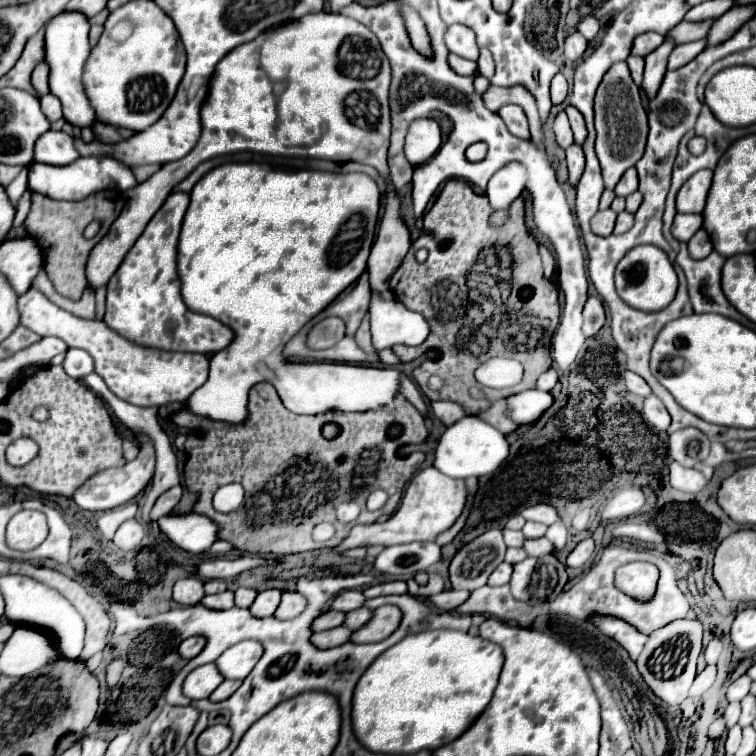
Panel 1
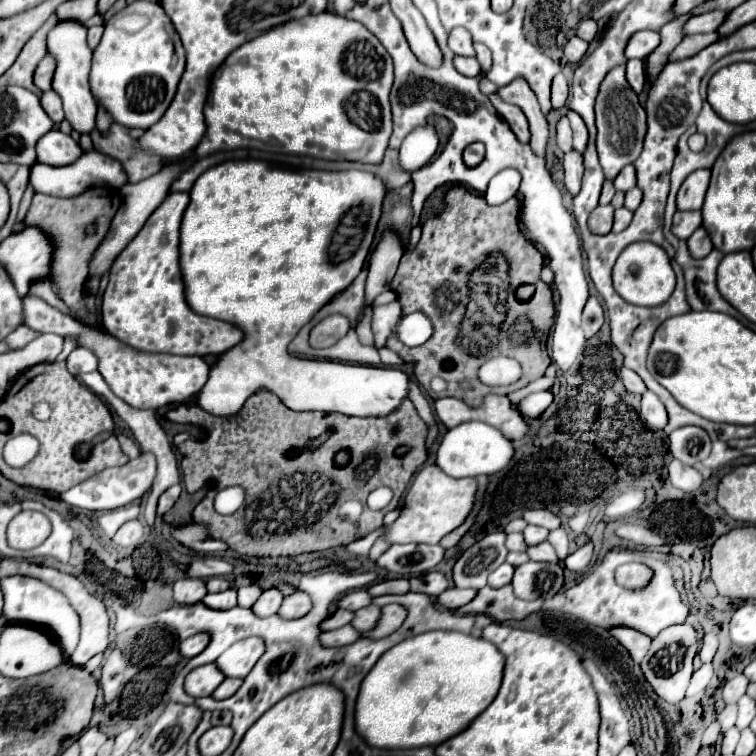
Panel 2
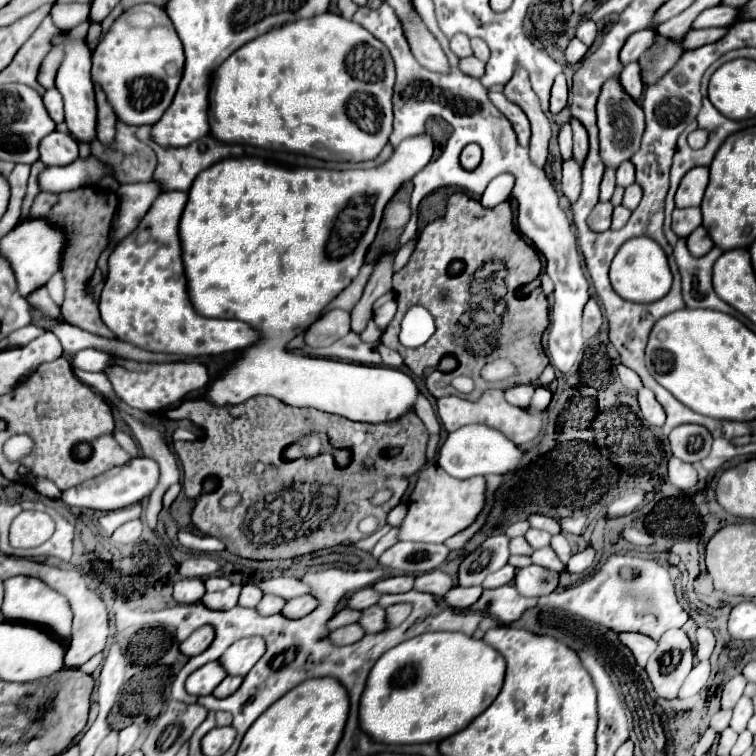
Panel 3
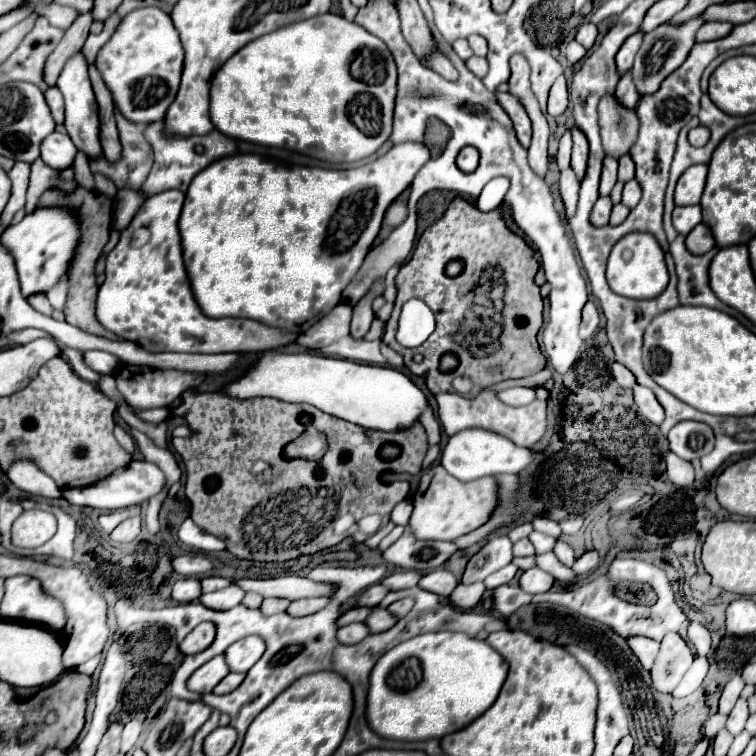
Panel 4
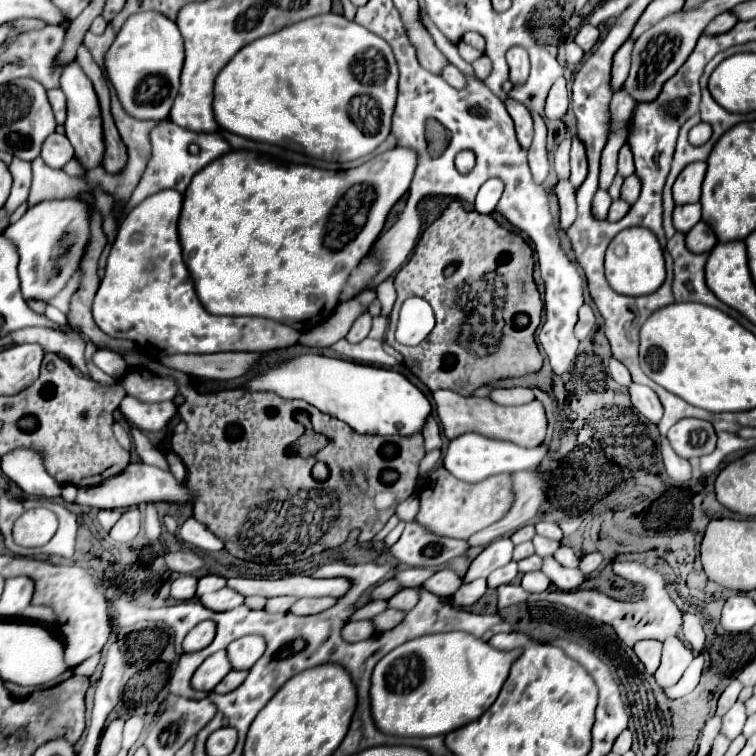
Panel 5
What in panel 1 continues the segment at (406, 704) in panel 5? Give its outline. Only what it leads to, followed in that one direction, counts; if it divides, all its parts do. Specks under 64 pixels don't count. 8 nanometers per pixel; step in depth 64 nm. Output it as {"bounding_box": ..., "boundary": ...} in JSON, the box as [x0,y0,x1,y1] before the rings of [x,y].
{"bounding_box":[352,630,504,754],"boundary":[[[426,630],[410,634],[386,652],[360,676],[352,696],[352,730],[360,744],[370,752],[382,754],[414,754],[420,750],[436,750],[454,742],[488,706],[504,664],[502,648],[480,636],[460,630]]]}

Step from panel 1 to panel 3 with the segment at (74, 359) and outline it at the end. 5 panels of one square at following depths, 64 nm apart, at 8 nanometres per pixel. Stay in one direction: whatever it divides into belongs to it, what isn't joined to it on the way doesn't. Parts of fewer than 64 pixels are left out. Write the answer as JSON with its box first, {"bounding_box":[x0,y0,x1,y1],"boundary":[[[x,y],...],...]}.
{"bounding_box":[70,348,108,372],"boundary":[[[86,348],[86,350],[78,350],[72,356],[70,364],[72,364],[74,370],[86,370],[86,372],[104,370],[104,364],[108,364],[108,356],[104,352],[100,352],[100,350]]]}

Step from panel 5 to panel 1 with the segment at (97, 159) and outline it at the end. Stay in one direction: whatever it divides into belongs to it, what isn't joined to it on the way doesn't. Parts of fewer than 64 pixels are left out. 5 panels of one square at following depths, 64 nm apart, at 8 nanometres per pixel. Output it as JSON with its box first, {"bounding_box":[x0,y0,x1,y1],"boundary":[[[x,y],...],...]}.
{"bounding_box":[44,12,94,126],"boundary":[[[60,12],[58,16],[54,16],[48,26],[46,26],[46,44],[44,44],[44,62],[50,68],[50,76],[48,76],[48,84],[50,84],[50,92],[62,102],[62,112],[64,118],[74,124],[74,126],[92,126],[94,118],[94,110],[84,94],[82,88],[82,68],[84,62],[90,54],[90,44],[88,44],[88,18],[82,12]]]}

